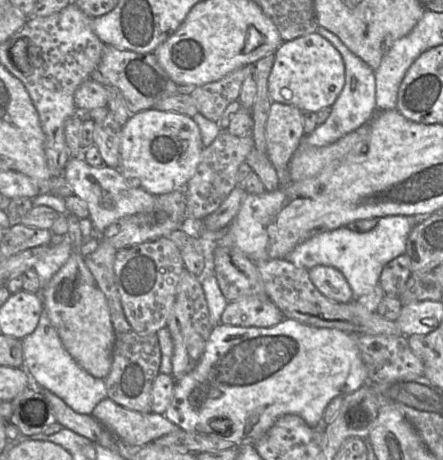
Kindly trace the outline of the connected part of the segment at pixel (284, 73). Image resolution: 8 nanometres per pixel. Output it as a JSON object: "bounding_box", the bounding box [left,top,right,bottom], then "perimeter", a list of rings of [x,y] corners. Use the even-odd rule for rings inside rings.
{"bounding_box":[268,32,345,113],"perimeter":[[[316,32],[283,41],[274,53],[268,78],[268,93],[272,102],[317,113],[334,104],[344,84],[345,65],[341,54],[331,42]]]}

